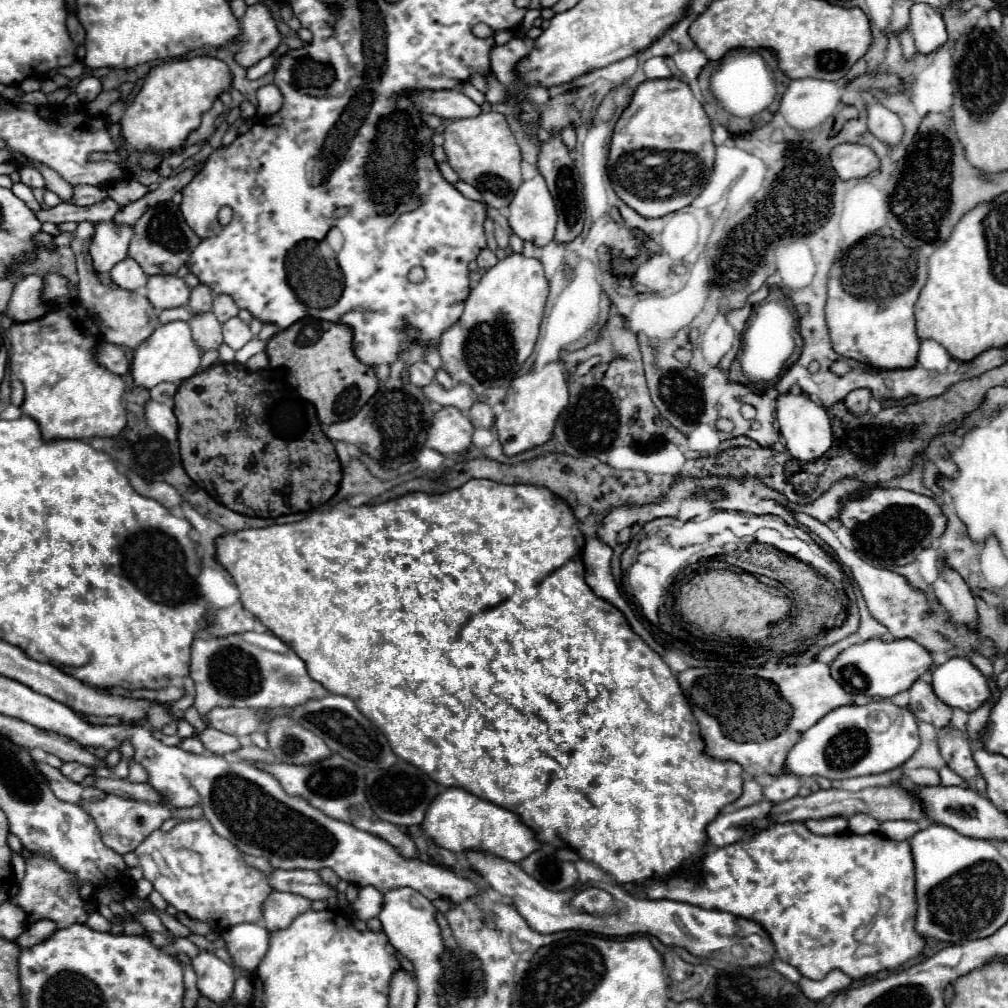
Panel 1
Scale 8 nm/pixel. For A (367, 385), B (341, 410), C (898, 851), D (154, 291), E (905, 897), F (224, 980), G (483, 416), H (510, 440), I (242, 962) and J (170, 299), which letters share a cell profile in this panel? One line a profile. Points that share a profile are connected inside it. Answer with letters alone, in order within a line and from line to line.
A B
C E
D J
F
G
H
I

